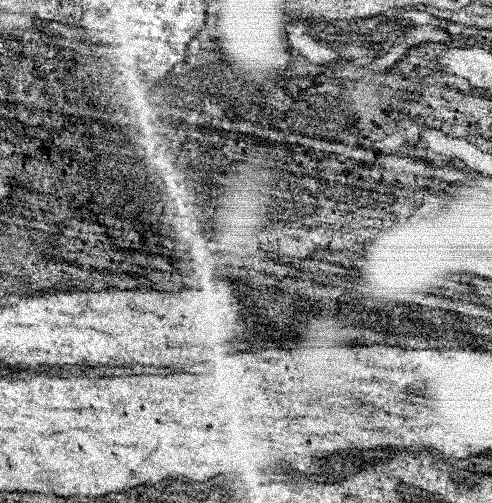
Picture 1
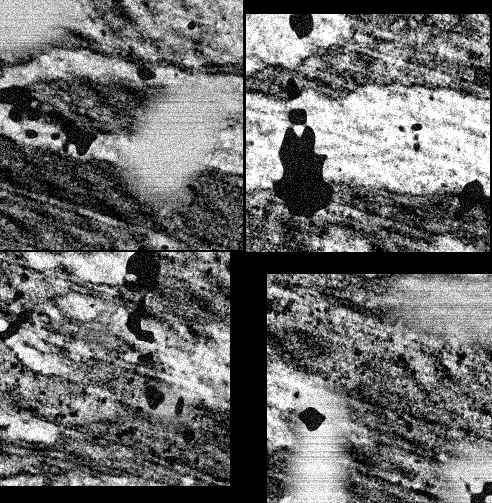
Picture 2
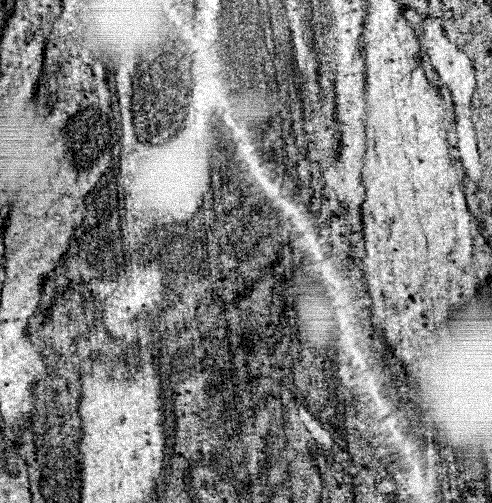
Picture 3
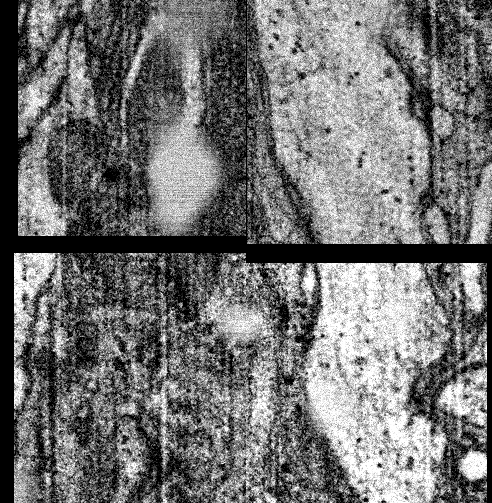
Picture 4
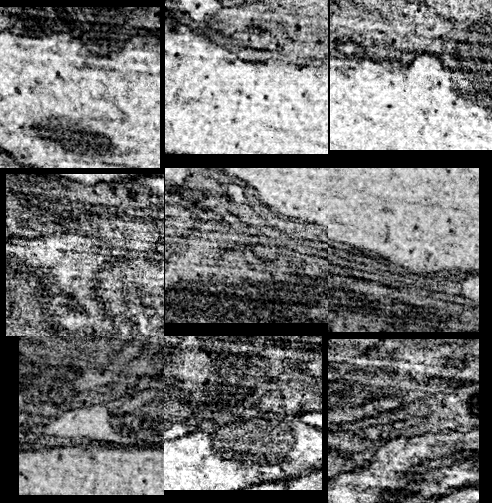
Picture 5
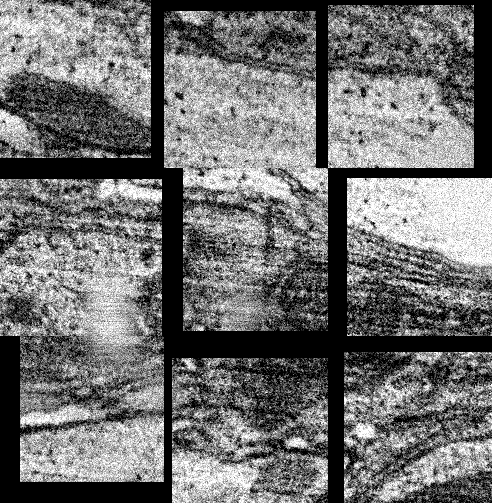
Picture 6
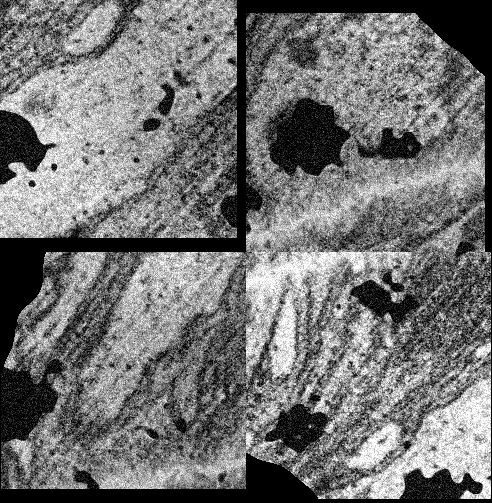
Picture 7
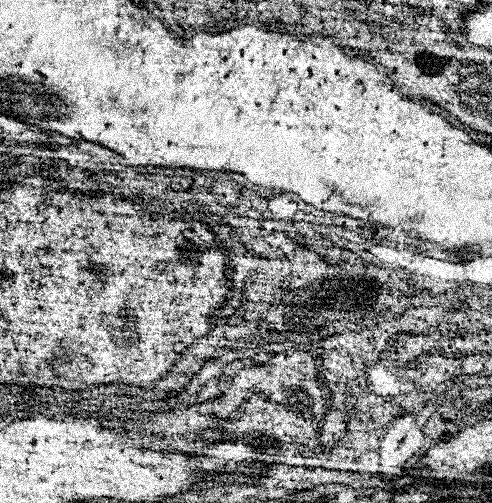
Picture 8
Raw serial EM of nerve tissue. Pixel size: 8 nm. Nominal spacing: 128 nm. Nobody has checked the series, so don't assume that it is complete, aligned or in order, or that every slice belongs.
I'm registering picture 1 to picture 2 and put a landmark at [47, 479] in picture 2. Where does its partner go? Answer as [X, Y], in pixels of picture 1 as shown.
[399, 10]

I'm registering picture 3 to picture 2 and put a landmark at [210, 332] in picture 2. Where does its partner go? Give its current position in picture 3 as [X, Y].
[388, 219]

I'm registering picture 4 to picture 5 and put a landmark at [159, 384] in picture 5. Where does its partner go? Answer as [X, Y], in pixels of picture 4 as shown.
[115, 313]

